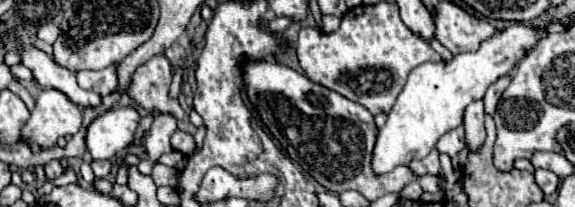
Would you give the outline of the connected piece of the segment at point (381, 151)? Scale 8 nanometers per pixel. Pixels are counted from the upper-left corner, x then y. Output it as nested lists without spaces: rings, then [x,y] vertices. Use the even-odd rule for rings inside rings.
[[[513,24],[487,38],[477,52],[457,54],[451,62],[425,62],[417,66],[407,76],[405,88],[399,92],[391,112],[387,114],[385,126],[377,130],[371,160],[373,172],[387,174],[397,166],[409,166],[411,160],[425,158],[445,132],[461,126],[467,104],[483,98],[485,90],[497,78],[511,74],[515,64],[521,60],[521,54],[533,48],[543,36],[547,36],[545,28]]]

